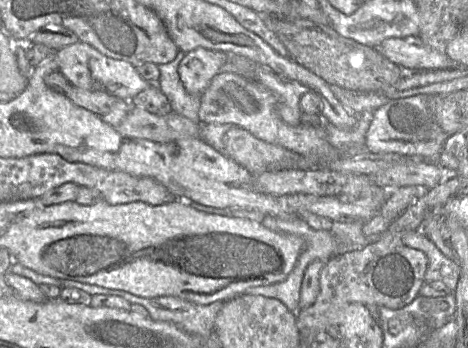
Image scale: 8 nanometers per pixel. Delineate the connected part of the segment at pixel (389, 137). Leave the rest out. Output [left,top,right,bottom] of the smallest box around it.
[365,94,449,163]

